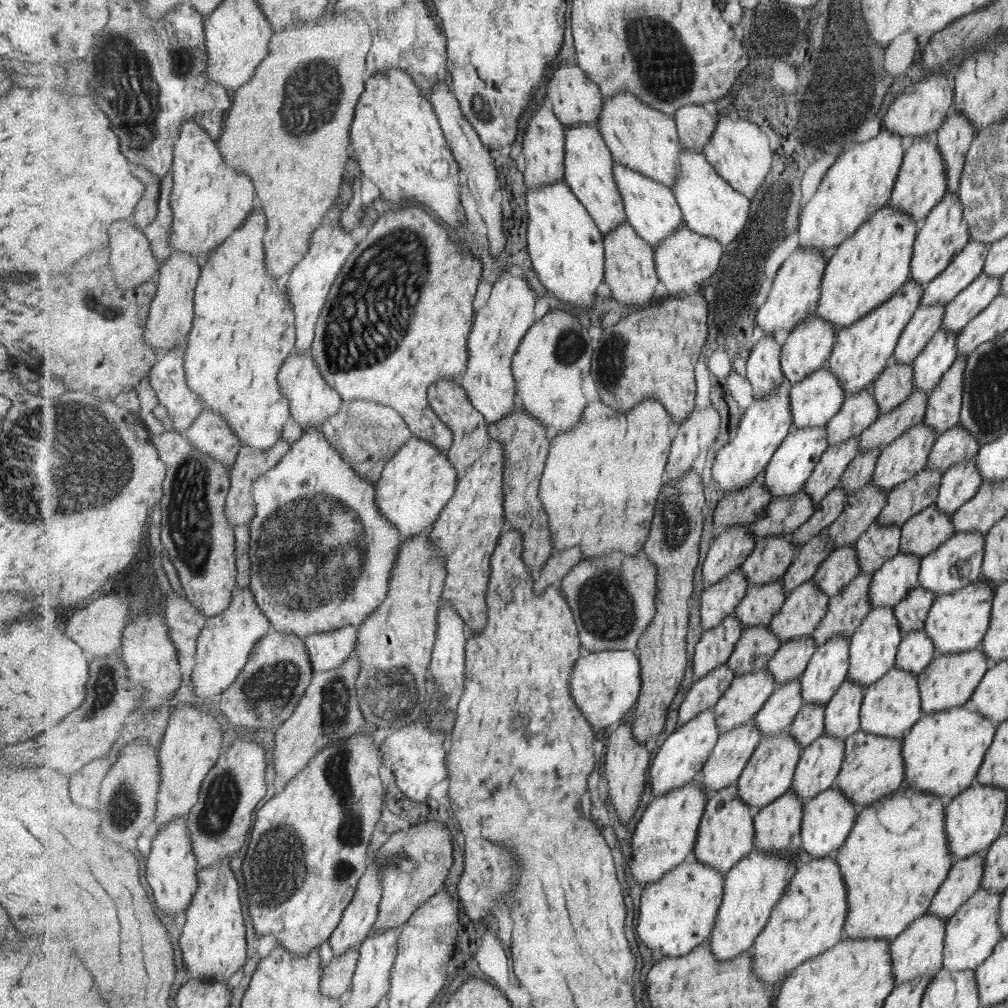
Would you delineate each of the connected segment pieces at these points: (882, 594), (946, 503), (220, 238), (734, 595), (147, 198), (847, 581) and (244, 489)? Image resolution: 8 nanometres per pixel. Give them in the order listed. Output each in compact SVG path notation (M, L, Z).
M898 552L874 572L870 582L872 607L894 606L911 589L918 586L917 575L920 565L918 556Z
M974 458L952 464L941 474L934 503L937 511L951 516L959 506L971 499L981 483L982 478L975 468Z
M189 119L182 122L182 134L174 146L173 163L174 223L170 241L175 251L193 253L203 264L210 252L241 228L251 214L255 206L254 180L251 175L237 172L235 167L225 163L219 140L216 141L201 123Z
M740 569L709 587L702 594L702 627L711 630L734 614L746 597L750 582Z
M142 164L133 165L131 172L136 178L139 178L145 184L145 194L139 200L137 213L134 214L134 222L137 222L139 228L149 226L159 214L159 203L161 194L161 182L157 175L154 175L148 167Z
M855 545L835 549L819 567L815 584L832 599L843 592L860 575Z
M279 439L275 446L269 450L261 450L251 445L244 445L239 451L237 460L231 468L232 485L226 501L226 513L230 518L230 523L236 528L237 525L247 525L252 522L257 513L258 506L253 500L255 481L267 474L271 469L274 469L282 458L290 452L292 445L285 440Z

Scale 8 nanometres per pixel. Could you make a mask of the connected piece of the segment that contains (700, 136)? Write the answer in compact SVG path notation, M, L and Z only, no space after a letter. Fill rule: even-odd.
M698 104L683 106L674 114L674 119L682 146L699 152L703 152L708 145L718 123L707 108Z

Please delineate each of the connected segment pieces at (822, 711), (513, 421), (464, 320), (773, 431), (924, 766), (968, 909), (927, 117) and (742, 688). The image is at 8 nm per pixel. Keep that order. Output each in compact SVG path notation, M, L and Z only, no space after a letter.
M804 704L791 726L791 733L803 750L825 733L827 704Z
M517 403L517 408L502 418L501 422L491 424L489 434L504 444L506 448L506 472L504 491L506 520L509 528L519 529L524 536L523 558L533 575L540 575L543 566L554 553L550 518L545 510L539 491L550 453L552 439L543 422L539 422L525 407Z
M419 203L387 211L376 222L365 240L358 244L357 250L354 249L355 254L347 259L343 274L335 280L331 302L323 308L323 318L319 318L313 354L323 374L327 374L327 382L331 382L331 388L335 388L344 401L367 399L395 408L413 435L427 439L447 453L454 443L454 434L433 410L428 392L439 380L459 379L467 371L470 334L477 317L473 304L483 274L483 262L471 255L471 244L465 230L454 233Z
M785 378L785 382L777 391L773 391L769 397L753 400L751 406L742 414L737 432L733 434L733 439L729 445L719 451L719 456L713 465L714 481L723 496L729 490L733 492L733 490L748 486L756 480L756 477L763 475L777 449L789 437L795 424L794 414L791 413L791 390L793 386L794 383Z
M963 705L925 713L901 738L905 767L901 787L939 796L945 802L951 801L974 782L995 732L992 722L978 711L968 711Z
M977 889L951 918L945 922L945 944L942 946L942 966L945 970L974 970L990 956L1003 936L999 932L999 900L1001 893Z
M942 72L927 74L927 77L919 79L912 86L911 92L905 91L905 93L897 95L883 118L883 126L888 132L894 132L901 137L922 136L922 134L931 134L931 132L937 131L942 126L946 114L953 107L954 87L951 88L947 74Z
M767 666L737 676L714 706L720 732L730 732L746 724L748 720L756 718L777 687L775 677Z

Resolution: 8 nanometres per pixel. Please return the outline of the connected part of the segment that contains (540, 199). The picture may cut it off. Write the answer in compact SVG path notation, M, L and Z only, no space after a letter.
M565 181L554 182L552 185L543 185L538 189L528 189L526 194L526 203L528 206L528 249L531 255L532 266L539 276L540 282L545 286L548 291L549 297L554 301L568 302L571 306L576 306L584 311L583 317L586 318L585 312L589 310L590 306L595 304L595 301L599 302L599 286L601 282L606 280L606 247L604 246L604 234L601 232L592 214L587 210L587 207L579 200L579 197L574 193L574 190L569 186L569 183Z

